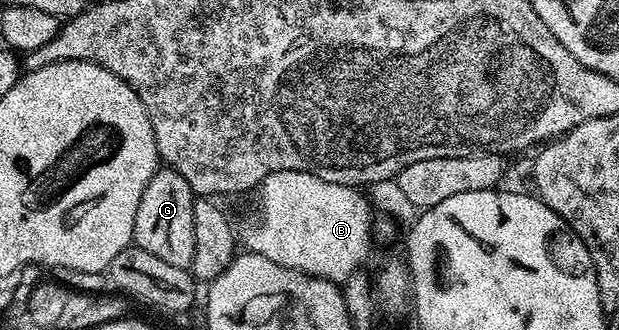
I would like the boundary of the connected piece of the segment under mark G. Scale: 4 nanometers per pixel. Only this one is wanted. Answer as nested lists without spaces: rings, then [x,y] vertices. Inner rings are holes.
[[[168,166],[158,167],[147,190],[143,190],[139,210],[135,212],[133,244],[147,250],[147,254],[155,254],[155,258],[163,258],[163,262],[171,262],[171,266],[192,269],[195,258],[194,199],[195,193],[187,186],[183,174]]]

